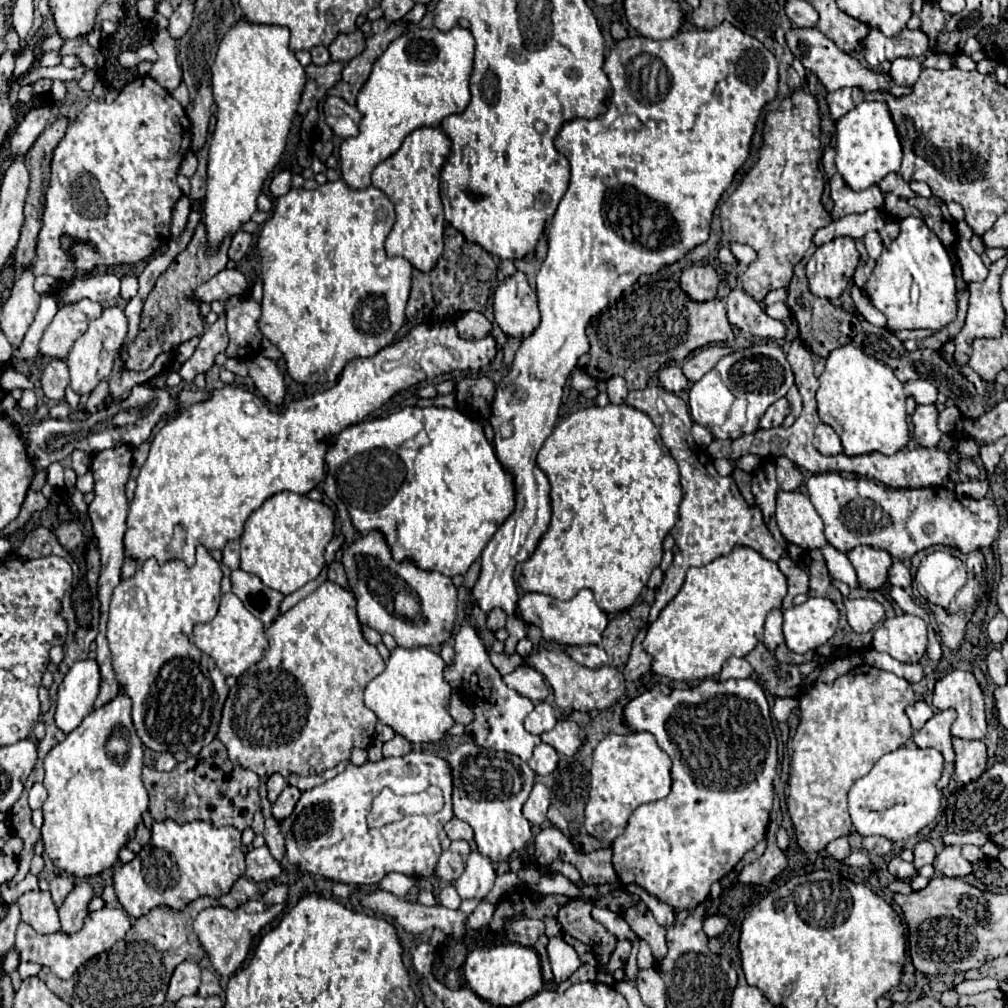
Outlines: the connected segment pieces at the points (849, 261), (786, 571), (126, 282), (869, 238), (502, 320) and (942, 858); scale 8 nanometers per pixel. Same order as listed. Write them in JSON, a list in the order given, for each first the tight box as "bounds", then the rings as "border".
[{"bounds":[806,236,860,300],"border":[[[848,236],[822,244],[806,264],[808,286],[814,296],[836,300],[850,284],[860,254]]]},{"bounds":[776,556,808,610],"border":[[[782,556],[776,564],[778,564],[778,568],[782,570],[782,574],[784,574],[786,580],[788,580],[788,594],[786,594],[784,602],[782,602],[782,610],[786,610],[786,608],[792,606],[794,596],[808,592],[808,576],[806,576],[806,572],[802,572],[802,570],[796,566],[796,562],[794,562],[792,558],[788,558],[788,556]]]},{"bounds":[120,276,138,300],"border":[[[122,276],[122,290],[120,290],[120,296],[124,300],[130,300],[134,298],[138,292],[138,280],[136,276]]]},{"bounds":[864,232,884,260],"border":[[[868,232],[868,234],[864,236],[864,244],[866,244],[868,256],[874,258],[874,260],[876,260],[876,258],[882,254],[882,250],[884,250],[884,246],[882,246],[882,238],[880,238],[878,232]]]},{"bounds":[494,272,540,338],"border":[[[516,272],[496,288],[494,292],[494,316],[496,324],[508,336],[524,338],[540,322],[540,312],[536,304],[536,294],[530,288],[526,274]]]},{"bounds":[934,846,972,876],"border":[[[944,846],[936,856],[934,866],[942,870],[944,876],[966,876],[972,872],[972,864],[962,856],[962,846]]]}]

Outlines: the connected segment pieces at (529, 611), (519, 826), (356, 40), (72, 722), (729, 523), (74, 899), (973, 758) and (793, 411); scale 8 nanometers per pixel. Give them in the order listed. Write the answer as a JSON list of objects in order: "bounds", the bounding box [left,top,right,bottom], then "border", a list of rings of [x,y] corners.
[{"bounds":[518,590,608,646],"border":[[[580,590],[572,600],[556,600],[546,594],[524,594],[518,602],[518,614],[526,624],[538,624],[546,640],[554,640],[562,646],[566,644],[600,644],[602,632],[608,626],[608,614],[596,604],[592,590]]]},{"bounds":[446,742,536,862],"border":[[[464,742],[448,752],[446,762],[454,780],[454,816],[468,822],[474,830],[478,852],[494,862],[506,860],[514,850],[522,850],[530,838],[530,822],[522,816],[522,806],[528,800],[536,782],[536,772],[522,758]]]},{"bounds":[330,28,366,62],"border":[[[356,28],[350,34],[340,34],[330,46],[330,56],[332,60],[340,60],[340,62],[350,62],[354,56],[358,56],[366,46],[366,38],[362,34],[360,28]]]},{"bounds":[54,660,100,734],"border":[[[80,660],[68,670],[62,684],[58,686],[54,714],[56,726],[64,734],[70,734],[82,724],[82,720],[94,708],[98,690],[100,690],[100,672],[94,660]]]},{"bounds":[626,386,784,622],"border":[[[652,386],[652,388],[654,390],[634,390],[634,392],[630,392],[626,402],[630,406],[634,406],[634,408],[636,408],[636,402],[638,402],[640,410],[644,410],[648,416],[654,416],[658,420],[660,414],[656,412],[656,398],[664,400],[666,412],[662,414],[660,436],[662,436],[664,446],[670,450],[670,454],[674,456],[674,460],[680,466],[680,482],[682,482],[684,498],[682,498],[680,510],[678,510],[680,518],[678,518],[676,526],[672,528],[672,536],[676,540],[676,546],[678,546],[680,554],[674,556],[674,564],[666,570],[664,582],[656,590],[656,600],[654,600],[654,604],[650,608],[650,620],[648,622],[654,622],[656,616],[660,614],[660,610],[678,594],[678,590],[684,584],[688,568],[706,566],[712,560],[730,554],[736,546],[752,548],[758,554],[762,554],[766,560],[774,560],[774,562],[784,554],[780,544],[772,538],[770,530],[766,528],[760,510],[758,508],[750,508],[746,504],[746,500],[742,498],[734,478],[732,476],[726,476],[726,478],[720,476],[716,472],[716,468],[712,466],[712,460],[708,458],[706,450],[700,448],[694,442],[694,438],[690,434],[692,416],[690,416],[688,404],[682,398],[678,398],[676,394],[666,392],[660,386]]]},{"bounds":[60,880,94,934],"border":[[[80,880],[74,890],[66,896],[64,904],[60,906],[60,922],[62,922],[62,928],[64,932],[72,934],[76,930],[80,930],[86,914],[88,914],[88,904],[94,896],[94,888],[88,880]]]},{"bounds":[954,738,986,782],"border":[[[954,738],[954,752],[956,752],[956,778],[960,782],[976,780],[986,770],[986,746],[984,742],[972,742]]]},{"bounds":[784,386,802,428],"border":[[[792,386],[792,390],[788,390],[788,394],[786,394],[786,400],[788,400],[788,404],[790,404],[790,414],[784,418],[784,428],[788,428],[788,426],[792,426],[794,424],[794,420],[800,416],[800,412],[802,412],[802,398],[800,398],[800,394],[798,394],[798,388],[796,386]]]}]

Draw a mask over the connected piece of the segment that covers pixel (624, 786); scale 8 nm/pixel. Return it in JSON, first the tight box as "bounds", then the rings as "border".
{"bounds":[584,732,672,844],"border":[[[632,732],[632,734],[608,734],[592,753],[590,769],[590,792],[584,811],[584,828],[590,836],[610,844],[624,832],[630,814],[648,802],[662,800],[670,794],[672,786],[672,760],[664,754],[654,734]]]}

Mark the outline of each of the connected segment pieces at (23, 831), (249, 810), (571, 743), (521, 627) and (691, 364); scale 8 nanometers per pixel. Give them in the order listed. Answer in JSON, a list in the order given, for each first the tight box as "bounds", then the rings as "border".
[{"bounds":[10,788,42,886],"border":[[[28,788],[24,790],[24,794],[20,796],[20,800],[12,806],[10,810],[10,824],[12,824],[12,830],[16,836],[20,836],[24,840],[24,850],[20,854],[20,860],[18,860],[18,874],[10,880],[10,884],[14,886],[16,882],[24,880],[24,876],[28,874],[28,868],[30,868],[30,860],[34,856],[34,846],[42,840],[40,832],[32,826],[32,818],[30,818],[32,810],[28,806]]]},{"bounds":[142,738,260,830],"border":[[[218,738],[204,746],[202,758],[192,756],[190,760],[180,762],[172,772],[158,772],[152,766],[144,766],[142,780],[150,794],[150,814],[158,822],[166,818],[172,818],[176,822],[208,820],[216,828],[234,826],[238,830],[244,830],[252,824],[256,804],[260,808],[260,776],[252,770],[242,768],[240,764],[234,764]]]},{"bounds":[542,720,580,756],"border":[[[560,720],[552,730],[544,732],[542,742],[550,744],[556,752],[564,756],[574,756],[580,746],[580,728],[572,720]]]},{"bounds":[504,616,528,654],"border":[[[508,616],[508,624],[506,624],[506,630],[508,630],[508,638],[506,638],[506,648],[504,648],[504,654],[512,654],[514,652],[514,642],[518,642],[520,638],[526,636],[526,630],[528,626],[518,618],[518,616]]]},{"bounds":[682,346,732,382],"border":[[[710,346],[704,348],[700,352],[696,352],[692,358],[688,358],[682,364],[682,372],[690,382],[698,382],[708,370],[712,370],[716,366],[716,362],[726,356],[728,352],[732,352],[732,348],[720,348],[720,346]]]}]

